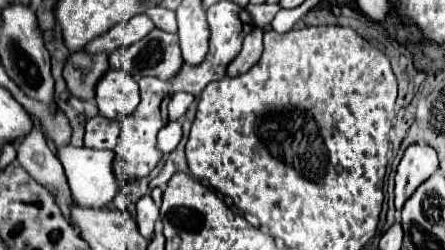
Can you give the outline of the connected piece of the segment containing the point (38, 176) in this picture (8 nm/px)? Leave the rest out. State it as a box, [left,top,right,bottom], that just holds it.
[16,128,72,204]

